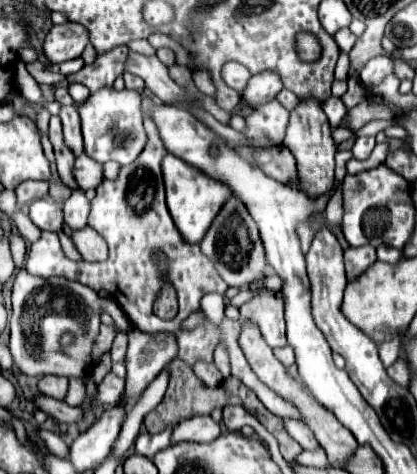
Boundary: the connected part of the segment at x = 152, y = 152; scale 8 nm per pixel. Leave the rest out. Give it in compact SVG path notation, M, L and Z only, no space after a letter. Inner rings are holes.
M145 121L145 131L147 131L147 143L145 143L143 153L131 165L121 167L117 179L103 181L101 187L97 187L95 199L91 201L91 213L89 213L87 225L97 229L97 233L107 241L109 245L107 261L103 263L71 261L63 253L59 245L59 237L51 231L43 231L39 241L35 241L31 245L31 251L27 253L27 261L25 261L27 273L39 275L39 277L63 275L71 281L79 281L91 287L93 291L101 291L101 289L111 291L115 301L121 305L121 309L125 311L129 321L135 323L137 329L147 331L147 333L173 333L177 339L177 347L179 347L177 357L185 361L189 367L193 367L197 361L213 363L213 353L215 353L213 345L223 343L229 353L233 377L237 377L251 391L255 391L255 395L261 399L263 405L267 405L271 413L279 417L299 419L299 411L291 403L285 403L277 393L271 393L271 389L267 389L259 381L259 377L251 371L237 343L239 321L231 321L225 317L219 325L215 325L209 319L205 319L205 323L201 323L193 331L185 331L181 327L181 323L191 313L199 311L199 299L205 293L225 293L227 285L219 277L219 273L211 269L211 261L203 257L199 245L185 241L179 229L175 227L169 215L169 209L165 205L165 189L163 189L163 179L161 179L161 159L167 155L167 149L163 149L163 143L159 141L159 135L155 133L155 125ZM157 251L165 255L165 271L161 271L159 263L155 261ZM165 283L173 285L179 297L179 313L173 321L163 321L153 313L155 297L159 295L159 289Z

